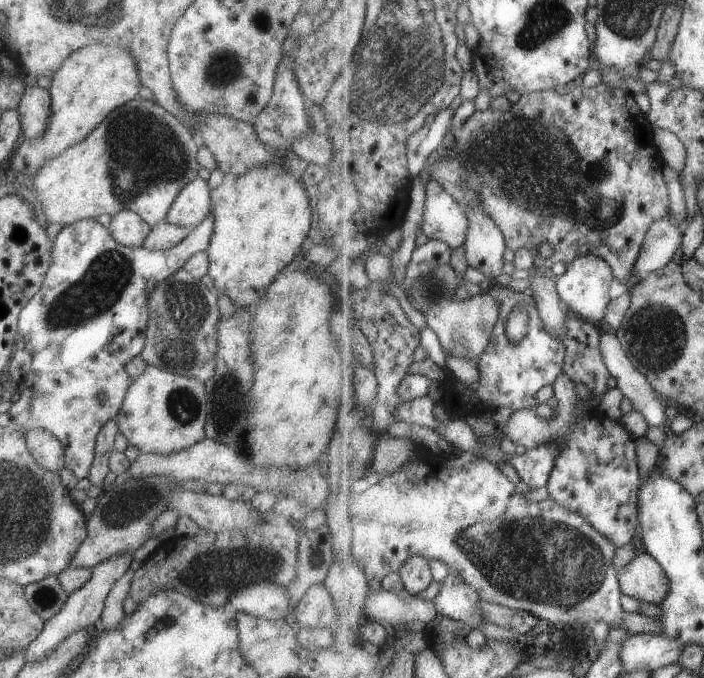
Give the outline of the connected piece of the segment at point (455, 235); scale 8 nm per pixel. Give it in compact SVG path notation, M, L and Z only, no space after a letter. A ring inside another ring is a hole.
M435 180L426 184L426 192L424 233L430 239L445 241L453 250L464 246L470 223L465 209Z

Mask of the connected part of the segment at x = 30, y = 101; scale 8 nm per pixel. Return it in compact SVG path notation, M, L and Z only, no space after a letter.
M24 86L23 96L19 100L17 112L21 134L27 140L41 136L49 124L51 116L51 96L48 90L39 86Z

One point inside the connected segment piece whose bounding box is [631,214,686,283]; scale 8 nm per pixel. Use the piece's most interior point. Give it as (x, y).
(665, 236)

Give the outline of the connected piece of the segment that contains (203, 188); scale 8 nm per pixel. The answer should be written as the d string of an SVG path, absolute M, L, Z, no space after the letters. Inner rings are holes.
M196 177L181 188L181 192L173 198L164 222L185 228L187 231L195 227L211 209L211 196L206 180Z

